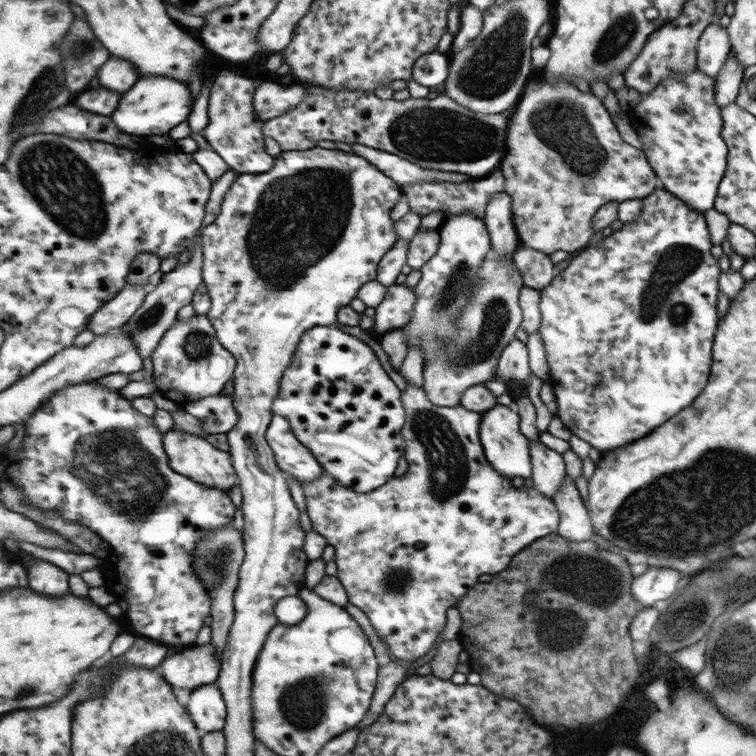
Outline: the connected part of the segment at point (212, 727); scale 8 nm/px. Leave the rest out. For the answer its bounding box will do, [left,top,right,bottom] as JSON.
[186,684,227,733]

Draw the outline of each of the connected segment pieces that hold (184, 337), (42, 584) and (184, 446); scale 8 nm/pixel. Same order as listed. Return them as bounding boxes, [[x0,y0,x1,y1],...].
[[153,314,234,406],[32,562,72,596],[165,427,239,491]]

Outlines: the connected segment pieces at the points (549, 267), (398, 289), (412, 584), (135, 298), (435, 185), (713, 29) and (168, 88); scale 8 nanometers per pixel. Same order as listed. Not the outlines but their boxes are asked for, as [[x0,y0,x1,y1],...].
[[513,246,557,291],[368,285,416,339],[301,380,560,664],[89,284,150,335],[403,170,504,222],[697,23,731,79],[114,76,194,140]]

